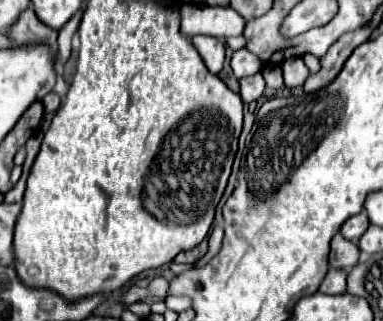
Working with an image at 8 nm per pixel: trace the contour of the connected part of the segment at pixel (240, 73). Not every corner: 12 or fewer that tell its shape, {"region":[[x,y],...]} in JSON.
{"region":[[239,49],[231,57],[237,79],[263,69],[261,61],[249,51]]}

